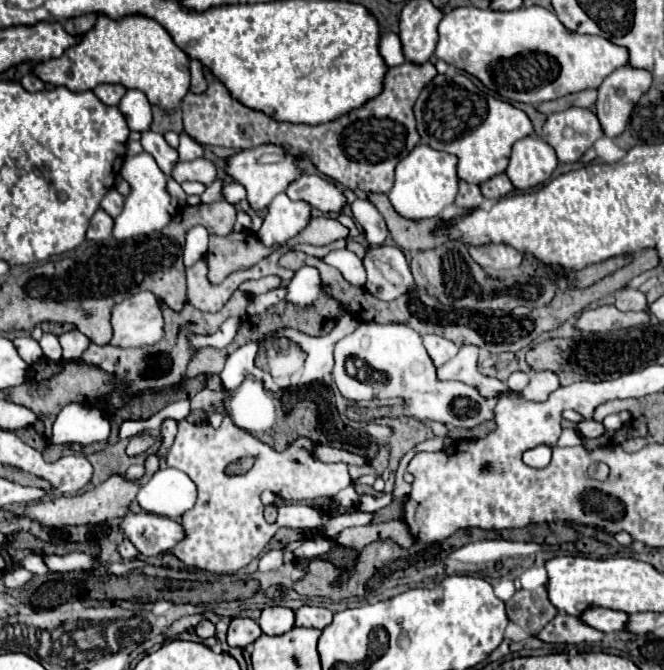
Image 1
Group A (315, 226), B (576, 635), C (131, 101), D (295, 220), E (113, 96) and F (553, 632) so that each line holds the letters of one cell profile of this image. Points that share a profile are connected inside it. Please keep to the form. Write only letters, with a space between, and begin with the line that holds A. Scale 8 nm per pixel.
A
B F
C
D
E

